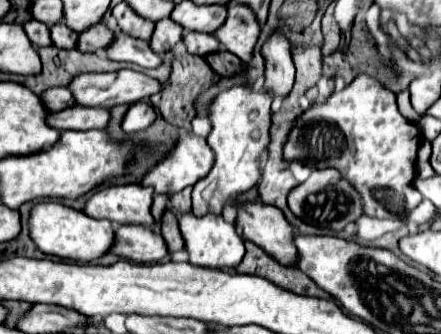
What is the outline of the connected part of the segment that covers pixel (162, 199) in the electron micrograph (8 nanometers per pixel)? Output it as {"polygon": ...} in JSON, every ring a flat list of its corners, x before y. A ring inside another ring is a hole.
{"polygon":[[155,195,153,207,151,207,151,213,155,217,155,225,161,225,161,217,163,217,163,211,167,209,167,205,169,205,169,197,167,195]]}

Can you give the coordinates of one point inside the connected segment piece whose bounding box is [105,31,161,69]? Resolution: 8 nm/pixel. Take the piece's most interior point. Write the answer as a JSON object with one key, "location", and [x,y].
{"location":[124,47]}

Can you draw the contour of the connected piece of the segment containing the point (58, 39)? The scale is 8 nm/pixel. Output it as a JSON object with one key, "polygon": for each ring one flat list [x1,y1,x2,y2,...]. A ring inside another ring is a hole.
{"polygon":[[55,23,55,25,49,27,49,31,51,31,53,45,57,45,57,47,61,47,61,49,71,49,71,47,75,47,77,35,75,35,75,31,71,31,65,23]]}

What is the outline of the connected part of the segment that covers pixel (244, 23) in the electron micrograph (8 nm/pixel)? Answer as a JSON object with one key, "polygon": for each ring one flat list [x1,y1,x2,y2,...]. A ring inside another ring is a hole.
{"polygon":[[229,3,229,15,225,23,215,31,215,37,223,49,237,55,241,61,249,61,253,47,259,39,261,27,255,13,243,3]]}

